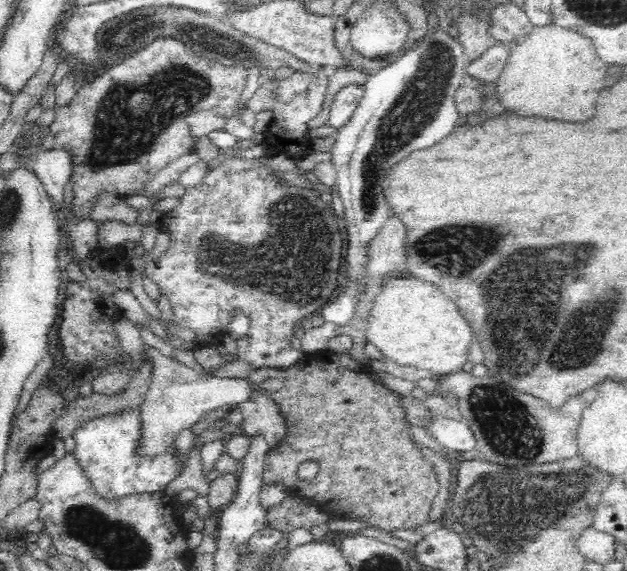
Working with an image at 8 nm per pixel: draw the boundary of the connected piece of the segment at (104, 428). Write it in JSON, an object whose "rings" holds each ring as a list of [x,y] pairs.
{"rings":[[[134,405],[133,408],[118,409],[117,412],[91,418],[81,423],[72,435],[76,442],[73,453],[77,462],[87,475],[91,489],[105,502],[115,502],[141,492],[163,491],[171,480],[175,480],[187,468],[186,464],[175,456],[174,442],[161,454],[140,454],[141,427],[140,405]]]}

